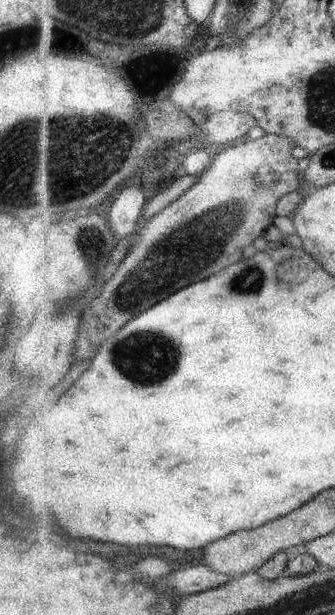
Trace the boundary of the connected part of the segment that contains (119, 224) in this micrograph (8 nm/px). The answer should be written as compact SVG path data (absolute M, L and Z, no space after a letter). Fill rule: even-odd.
M136 181L127 183L112 200L108 220L119 239L128 238L136 230L145 206L143 186Z

